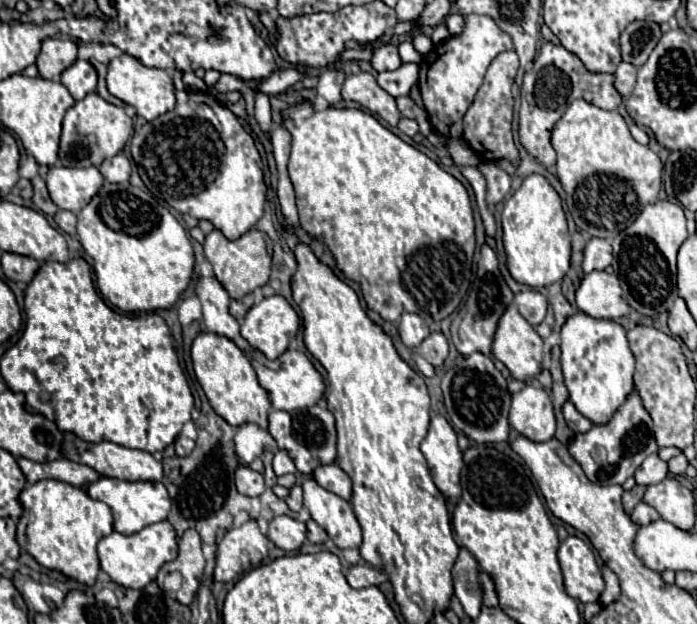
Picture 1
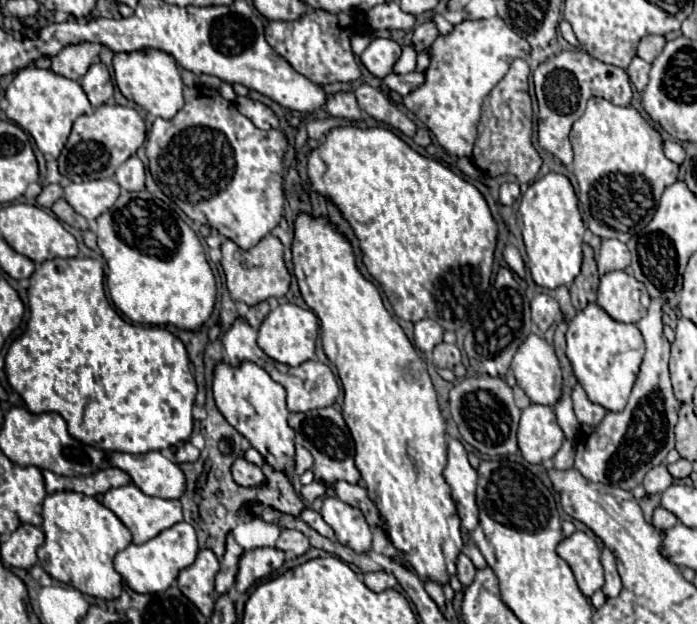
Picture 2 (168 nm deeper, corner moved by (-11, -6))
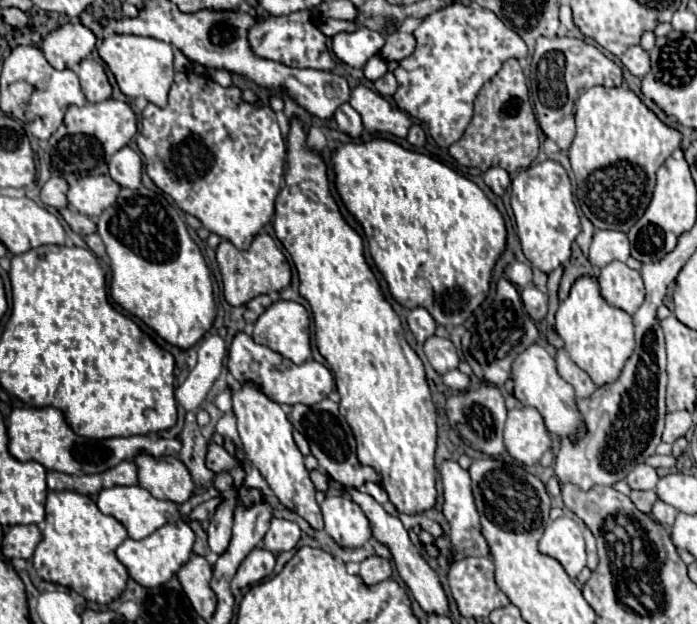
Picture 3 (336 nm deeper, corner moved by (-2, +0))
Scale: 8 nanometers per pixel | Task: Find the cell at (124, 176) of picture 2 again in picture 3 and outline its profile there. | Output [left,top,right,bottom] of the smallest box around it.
[110,146,142,188]

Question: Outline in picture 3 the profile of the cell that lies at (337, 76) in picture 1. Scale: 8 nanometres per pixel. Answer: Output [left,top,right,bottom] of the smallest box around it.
[334,102,362,136]

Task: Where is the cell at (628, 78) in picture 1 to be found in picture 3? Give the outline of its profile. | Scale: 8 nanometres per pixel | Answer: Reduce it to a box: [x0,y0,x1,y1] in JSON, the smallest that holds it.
[622,46,650,78]

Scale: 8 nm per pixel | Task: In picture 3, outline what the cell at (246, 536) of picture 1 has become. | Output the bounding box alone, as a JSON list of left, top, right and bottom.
[232,548,276,590]

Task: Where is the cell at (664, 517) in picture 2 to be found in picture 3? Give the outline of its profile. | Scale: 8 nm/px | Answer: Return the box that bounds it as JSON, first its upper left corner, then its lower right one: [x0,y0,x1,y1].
[652,500,678,526]

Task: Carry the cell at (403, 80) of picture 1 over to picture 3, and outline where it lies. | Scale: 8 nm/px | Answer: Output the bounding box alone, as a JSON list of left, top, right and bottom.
[374,72,396,96]

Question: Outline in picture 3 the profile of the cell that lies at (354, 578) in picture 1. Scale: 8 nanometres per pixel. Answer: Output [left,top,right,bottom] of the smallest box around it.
[358,556,392,586]

